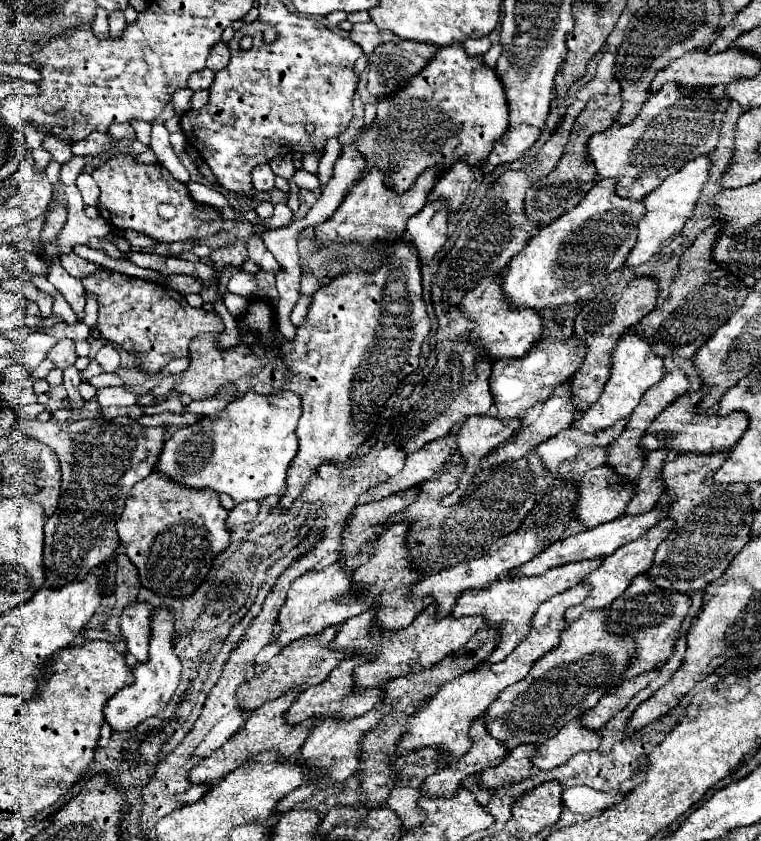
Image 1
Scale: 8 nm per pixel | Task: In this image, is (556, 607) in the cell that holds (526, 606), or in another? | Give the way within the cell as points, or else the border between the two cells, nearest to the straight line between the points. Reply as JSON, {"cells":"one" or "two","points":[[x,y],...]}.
{"cells":"two","points":[[518,645],[531,631],[534,615],[536,615],[544,601],[548,601],[554,595],[559,595],[570,587],[575,587],[585,581]]}

